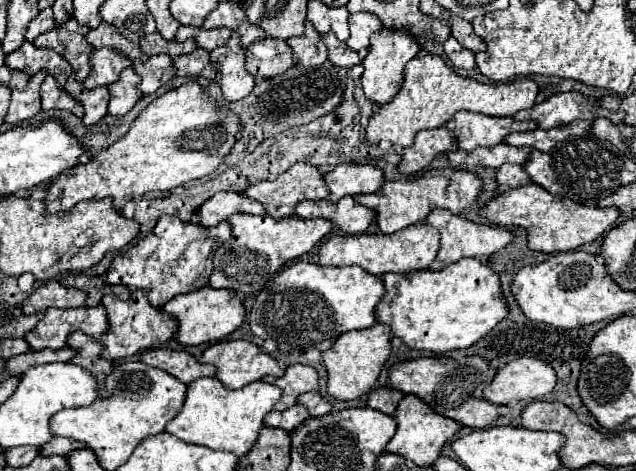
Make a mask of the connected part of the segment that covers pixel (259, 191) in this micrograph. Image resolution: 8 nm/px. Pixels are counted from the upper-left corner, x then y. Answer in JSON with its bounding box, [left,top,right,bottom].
[246,164,330,218]

